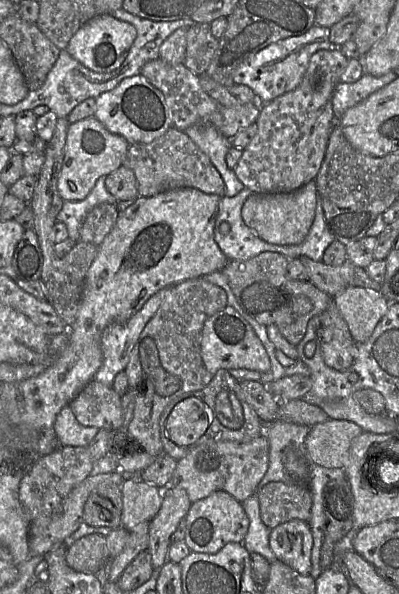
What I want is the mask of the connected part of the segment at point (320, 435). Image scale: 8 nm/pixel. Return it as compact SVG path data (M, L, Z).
M328 419L310 427L305 439L307 458L327 468L342 468L349 458L352 441L363 430L348 420Z

